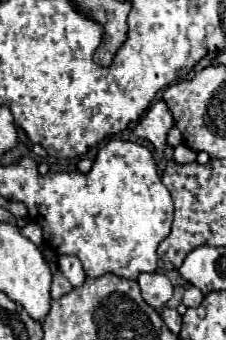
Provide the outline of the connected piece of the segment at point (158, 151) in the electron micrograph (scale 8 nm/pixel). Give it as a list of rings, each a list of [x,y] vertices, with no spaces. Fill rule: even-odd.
[[[155,102],[149,108],[149,112],[133,126],[133,134],[137,138],[153,142],[153,146],[155,146],[153,156],[159,162],[163,158],[163,150],[165,150],[165,142],[167,142],[165,138],[167,138],[167,132],[171,126],[173,126],[173,118],[171,118],[167,104]]]

